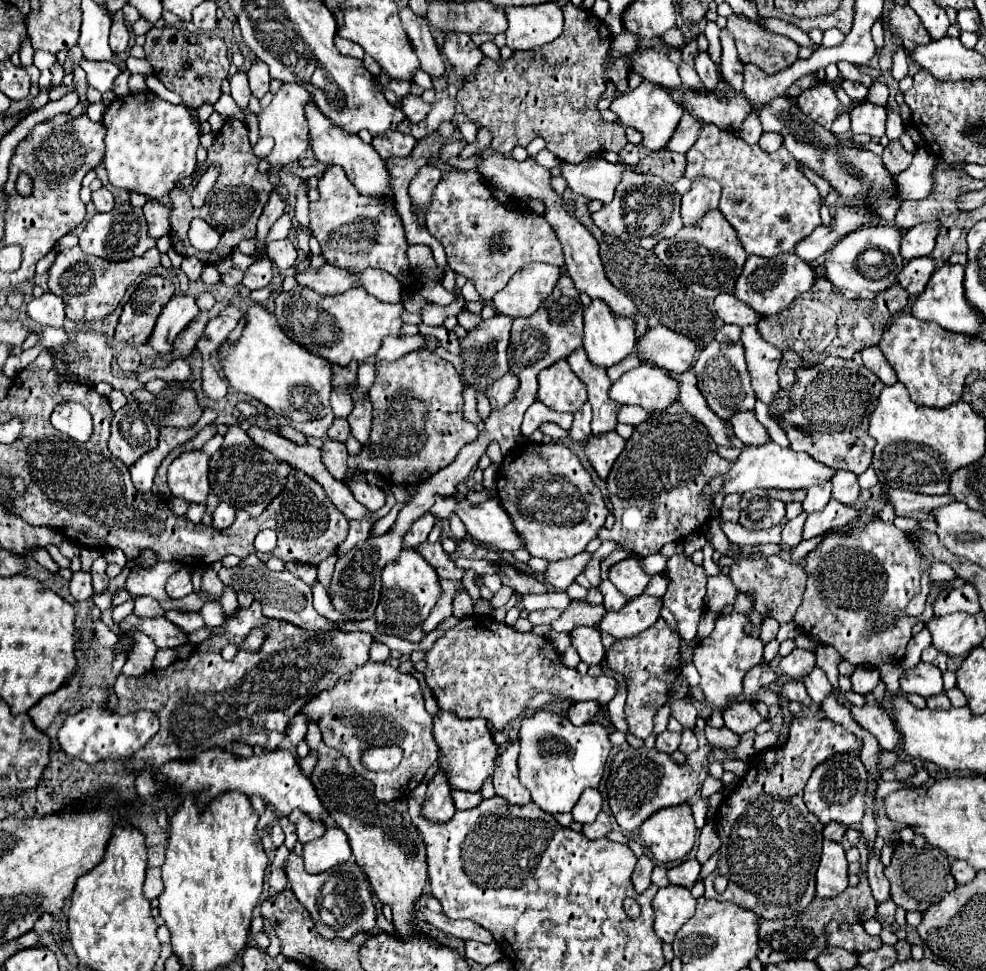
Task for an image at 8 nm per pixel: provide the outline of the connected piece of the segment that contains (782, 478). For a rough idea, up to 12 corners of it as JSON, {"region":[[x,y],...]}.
{"region":[[774,441],[744,449],[732,469],[712,479],[718,491],[810,489],[836,469]]}

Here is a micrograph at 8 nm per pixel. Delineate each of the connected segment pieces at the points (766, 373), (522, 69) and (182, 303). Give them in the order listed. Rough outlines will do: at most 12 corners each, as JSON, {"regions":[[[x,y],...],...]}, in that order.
{"regions":[[[742,327],[740,341],[756,397],[768,405],[780,389],[782,351]],[[566,3],[552,43],[484,57],[456,99],[492,151],[564,163],[628,143],[604,123],[610,33]],[[190,295],[164,305],[148,345],[172,351],[174,337],[198,315]]]}

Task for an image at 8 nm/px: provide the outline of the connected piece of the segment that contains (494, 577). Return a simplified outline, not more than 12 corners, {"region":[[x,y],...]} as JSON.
{"region":[[498,573],[476,575],[474,583],[486,585],[492,593],[502,587]]}

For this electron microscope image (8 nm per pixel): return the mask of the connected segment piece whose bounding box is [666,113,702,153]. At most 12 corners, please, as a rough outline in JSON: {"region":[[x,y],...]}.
{"region":[[684,113],[666,149],[686,153],[696,143],[700,121]]}

